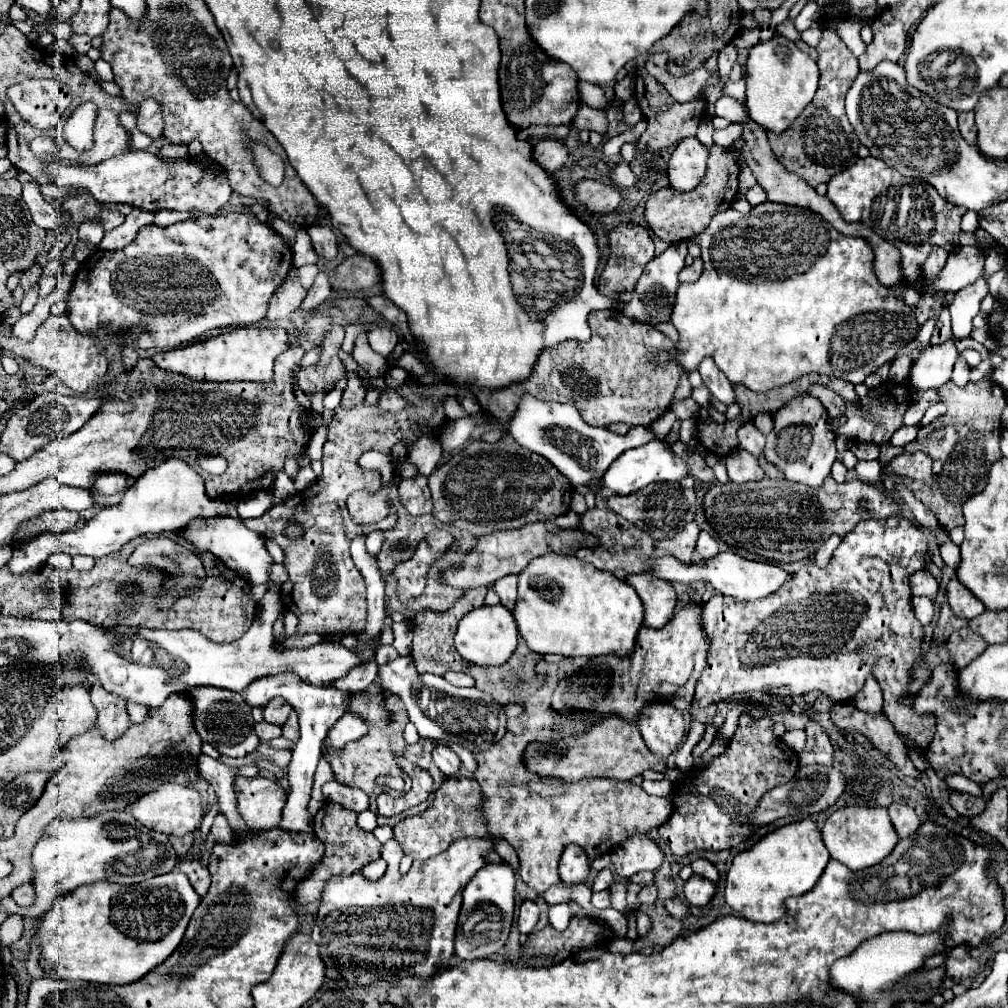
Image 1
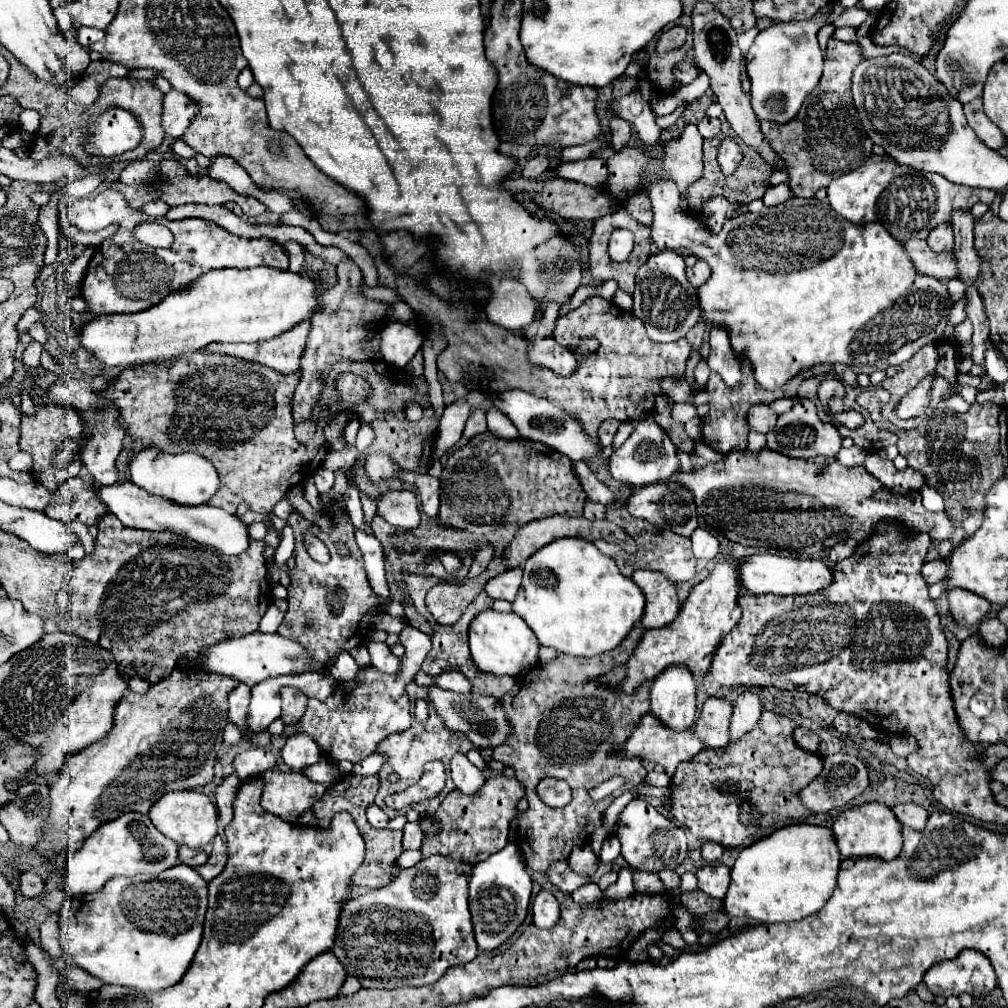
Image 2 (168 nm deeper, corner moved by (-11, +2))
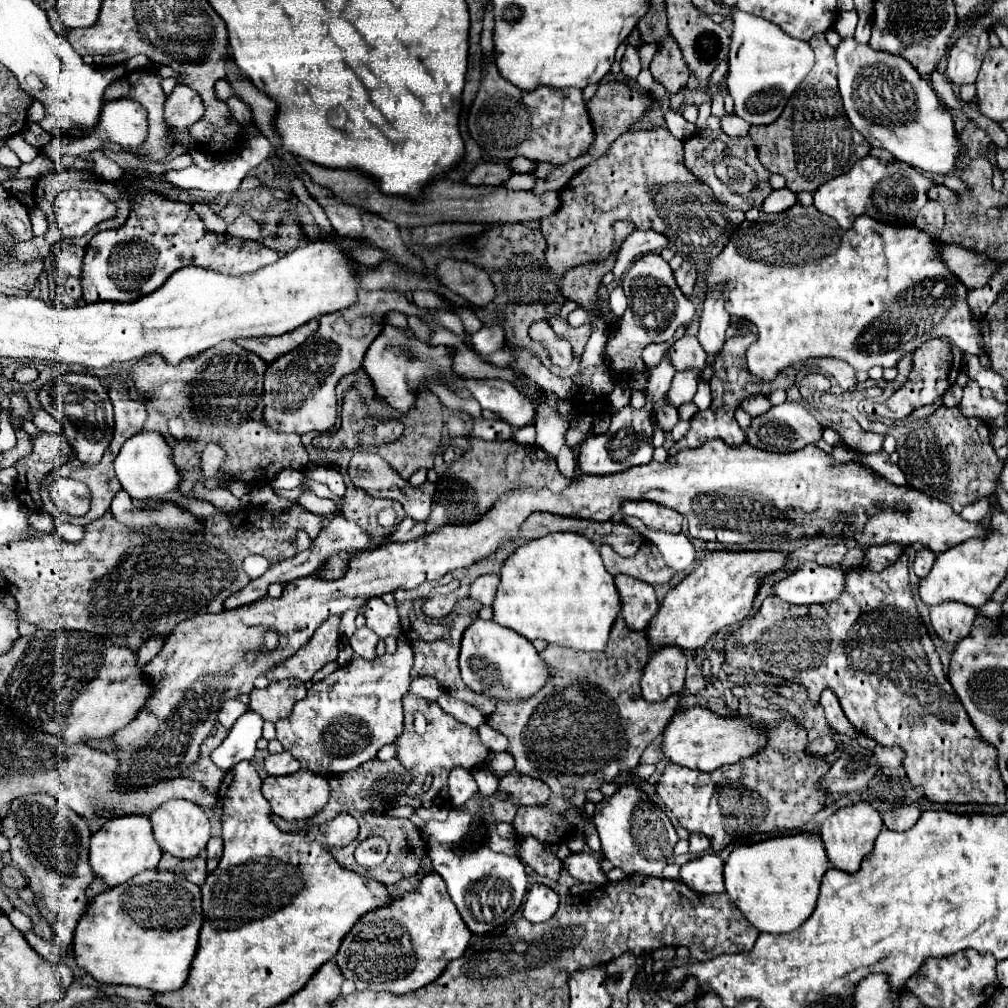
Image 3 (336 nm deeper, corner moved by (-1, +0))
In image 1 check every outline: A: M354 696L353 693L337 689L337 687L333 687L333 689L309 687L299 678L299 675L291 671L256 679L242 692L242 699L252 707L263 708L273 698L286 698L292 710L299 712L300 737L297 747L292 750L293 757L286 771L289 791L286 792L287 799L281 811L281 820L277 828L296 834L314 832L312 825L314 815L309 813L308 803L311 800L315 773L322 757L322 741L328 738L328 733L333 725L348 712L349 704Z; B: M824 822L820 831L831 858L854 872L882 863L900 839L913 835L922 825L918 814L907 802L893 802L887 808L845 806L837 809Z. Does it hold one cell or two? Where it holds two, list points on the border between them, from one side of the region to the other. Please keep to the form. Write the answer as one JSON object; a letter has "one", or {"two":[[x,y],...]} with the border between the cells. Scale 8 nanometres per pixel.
{"A":"one","B":{"two":[[886,808],[892,827],[900,838]]}}

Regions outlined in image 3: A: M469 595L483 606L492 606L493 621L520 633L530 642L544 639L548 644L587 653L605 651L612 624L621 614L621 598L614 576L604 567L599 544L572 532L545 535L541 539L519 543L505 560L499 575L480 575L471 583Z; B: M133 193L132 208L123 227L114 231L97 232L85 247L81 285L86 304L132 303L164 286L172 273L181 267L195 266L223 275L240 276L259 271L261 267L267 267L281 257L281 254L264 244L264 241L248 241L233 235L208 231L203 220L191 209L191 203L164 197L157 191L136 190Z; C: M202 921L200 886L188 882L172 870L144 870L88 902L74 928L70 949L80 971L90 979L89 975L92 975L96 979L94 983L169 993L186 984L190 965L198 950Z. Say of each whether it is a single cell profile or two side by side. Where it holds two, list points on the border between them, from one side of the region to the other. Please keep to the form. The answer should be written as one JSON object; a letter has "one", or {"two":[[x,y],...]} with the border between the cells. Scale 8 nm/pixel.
{"A":{"two":[[499,575],[496,591],[492,606]]},"B":"one","C":"one"}

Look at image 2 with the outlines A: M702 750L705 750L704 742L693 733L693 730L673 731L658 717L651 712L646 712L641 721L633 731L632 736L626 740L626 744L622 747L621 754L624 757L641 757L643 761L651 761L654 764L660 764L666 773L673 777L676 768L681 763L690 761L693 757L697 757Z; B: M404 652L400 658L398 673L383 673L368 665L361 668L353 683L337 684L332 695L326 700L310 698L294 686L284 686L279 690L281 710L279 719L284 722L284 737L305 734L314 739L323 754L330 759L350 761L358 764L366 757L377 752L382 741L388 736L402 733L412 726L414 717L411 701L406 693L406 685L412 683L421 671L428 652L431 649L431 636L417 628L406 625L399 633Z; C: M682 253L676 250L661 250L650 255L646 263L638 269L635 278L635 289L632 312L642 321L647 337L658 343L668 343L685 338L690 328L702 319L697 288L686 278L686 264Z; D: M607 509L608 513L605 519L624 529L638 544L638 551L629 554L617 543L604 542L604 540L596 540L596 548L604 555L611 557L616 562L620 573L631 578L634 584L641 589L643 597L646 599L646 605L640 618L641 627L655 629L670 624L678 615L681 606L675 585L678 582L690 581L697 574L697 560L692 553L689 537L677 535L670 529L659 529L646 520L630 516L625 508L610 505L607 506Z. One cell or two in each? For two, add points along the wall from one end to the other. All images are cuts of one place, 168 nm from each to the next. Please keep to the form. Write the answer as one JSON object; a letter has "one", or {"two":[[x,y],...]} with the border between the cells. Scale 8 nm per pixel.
{"A":"one","B":{"two":[[309,699],[300,719],[285,726]]},"C":"one","D":{"two":[[631,577],[637,569],[647,569],[660,572],[675,584]]}}

